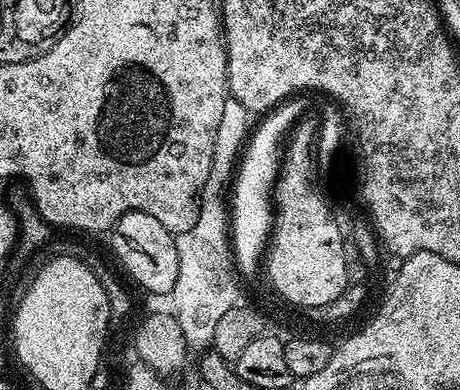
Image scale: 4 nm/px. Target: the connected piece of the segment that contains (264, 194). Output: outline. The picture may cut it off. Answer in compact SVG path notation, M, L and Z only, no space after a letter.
M296 95L277 107L273 108L263 119L259 126L251 132L251 136L247 142L239 165L236 169L234 180L232 183L232 197L230 196L230 216L231 216L231 250L235 257L235 268L237 272L246 279L252 279L256 273L256 267L262 262L263 255L267 250L269 238L273 230L273 186L277 183L278 173L281 170L282 148L284 138L290 133L293 125L300 120L305 111L309 108L308 103L304 99L305 96Z

